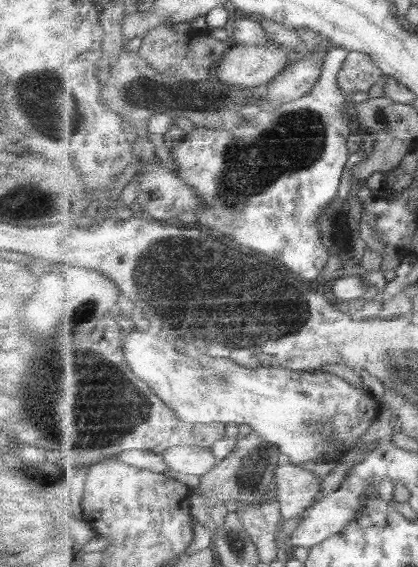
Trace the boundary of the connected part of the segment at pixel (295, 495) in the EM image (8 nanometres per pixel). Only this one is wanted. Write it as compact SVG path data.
M298 464L280 465L276 469L276 498L282 505L284 520L303 515L317 501L324 489L324 482L314 471Z

